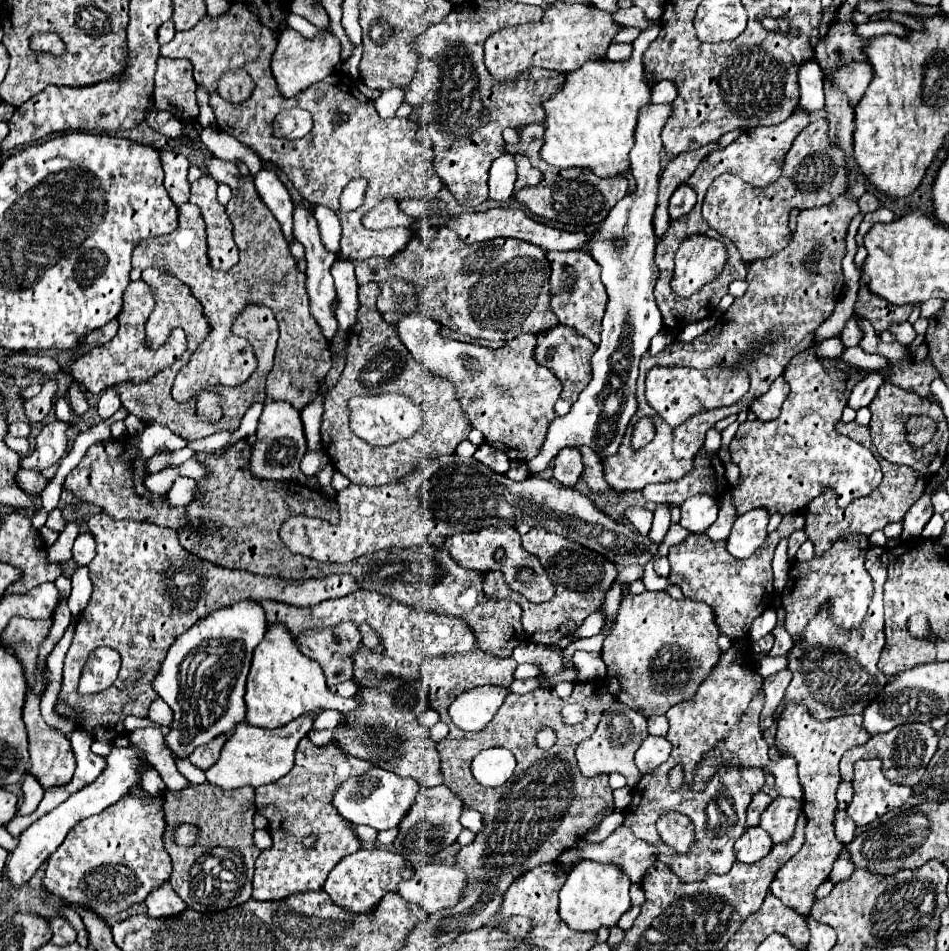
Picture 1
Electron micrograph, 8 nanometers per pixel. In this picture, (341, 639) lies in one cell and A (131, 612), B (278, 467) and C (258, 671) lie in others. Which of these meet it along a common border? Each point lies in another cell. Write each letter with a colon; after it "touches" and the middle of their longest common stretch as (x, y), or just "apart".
A: apart
B: apart
C: touches (313, 660)

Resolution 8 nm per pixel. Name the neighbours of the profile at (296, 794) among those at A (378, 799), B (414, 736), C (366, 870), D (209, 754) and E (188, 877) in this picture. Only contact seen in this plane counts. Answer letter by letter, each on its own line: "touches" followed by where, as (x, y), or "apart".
A: touches (337, 788)
B: touches (341, 750)
C: touches (336, 864)
D: apart
E: touches (253, 873)

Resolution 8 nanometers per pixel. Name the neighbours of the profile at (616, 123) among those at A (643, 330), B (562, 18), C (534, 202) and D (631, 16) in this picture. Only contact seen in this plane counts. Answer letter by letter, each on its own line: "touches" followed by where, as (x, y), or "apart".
A: touches (633, 134)
B: touches (583, 63)
C: touches (569, 167)
D: touches (648, 26)

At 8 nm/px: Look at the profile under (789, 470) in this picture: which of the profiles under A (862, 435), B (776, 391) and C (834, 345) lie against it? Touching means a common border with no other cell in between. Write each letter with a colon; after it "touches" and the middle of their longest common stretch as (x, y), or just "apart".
A: touches (852, 439)
B: touches (782, 404)
C: touches (823, 357)

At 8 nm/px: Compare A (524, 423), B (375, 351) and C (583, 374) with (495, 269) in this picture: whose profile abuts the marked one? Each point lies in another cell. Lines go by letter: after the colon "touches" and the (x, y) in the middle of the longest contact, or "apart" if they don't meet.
A: touches (428, 316)
B: touches (378, 291)
C: touches (547, 330)

